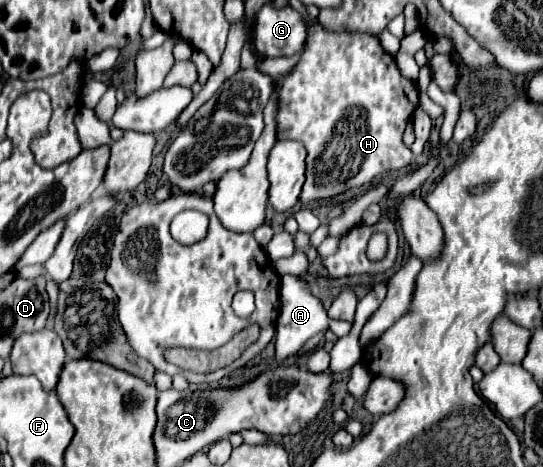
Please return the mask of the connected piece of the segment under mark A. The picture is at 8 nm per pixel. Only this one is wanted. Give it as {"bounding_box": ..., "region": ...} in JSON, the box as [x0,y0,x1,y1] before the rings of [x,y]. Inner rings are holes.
{"bounding_box":[274,274,352,364],"region":[[[284,274],[280,278],[280,318],[276,322],[276,344],[274,344],[274,360],[276,364],[284,364],[288,356],[292,356],[308,338],[318,334],[320,330],[329,329],[337,338],[347,335],[352,324],[341,320],[328,320],[326,310],[322,302],[312,296],[308,282],[304,282],[300,276]]]}

